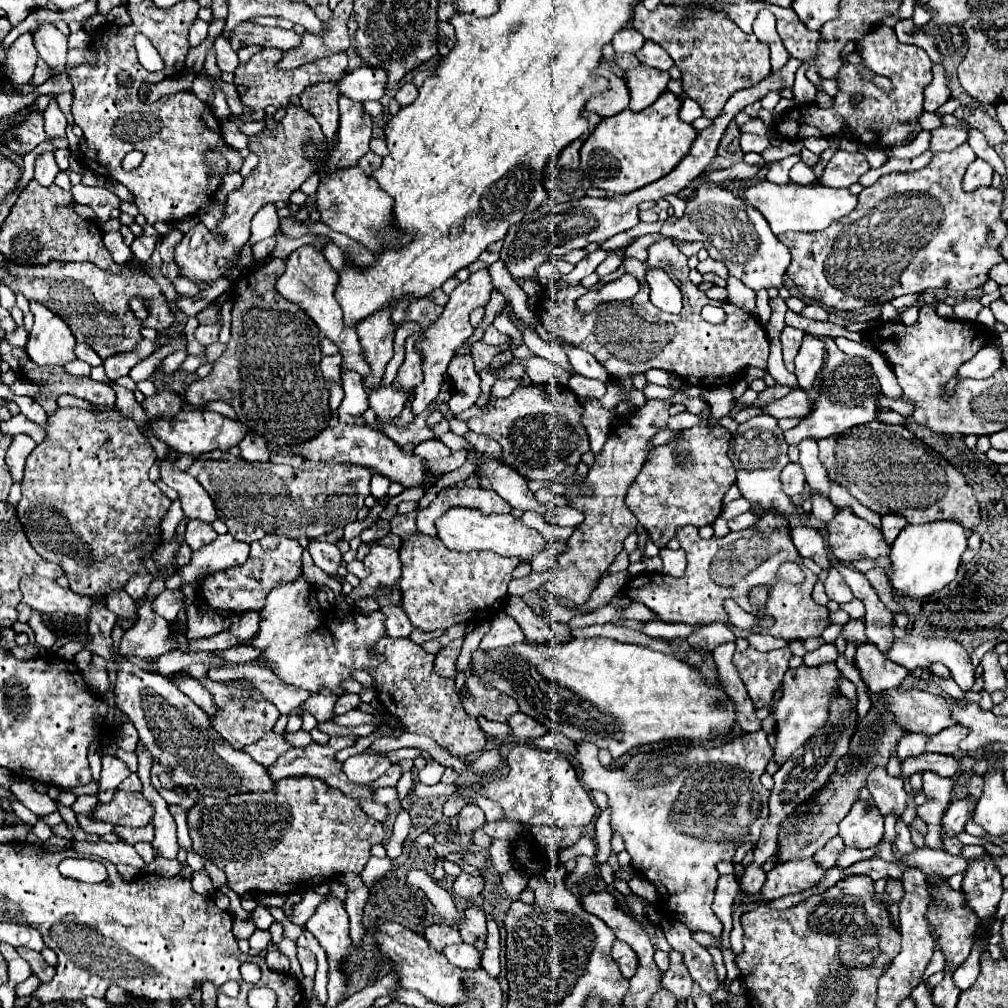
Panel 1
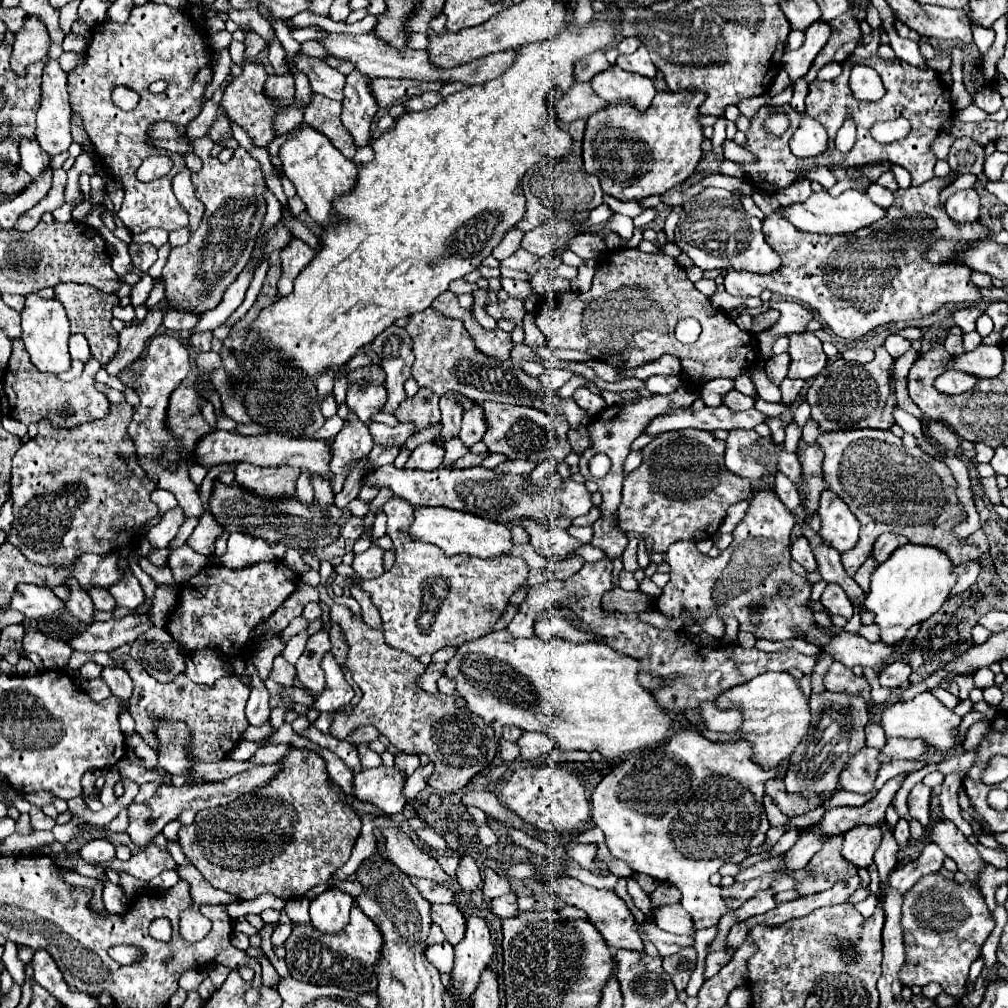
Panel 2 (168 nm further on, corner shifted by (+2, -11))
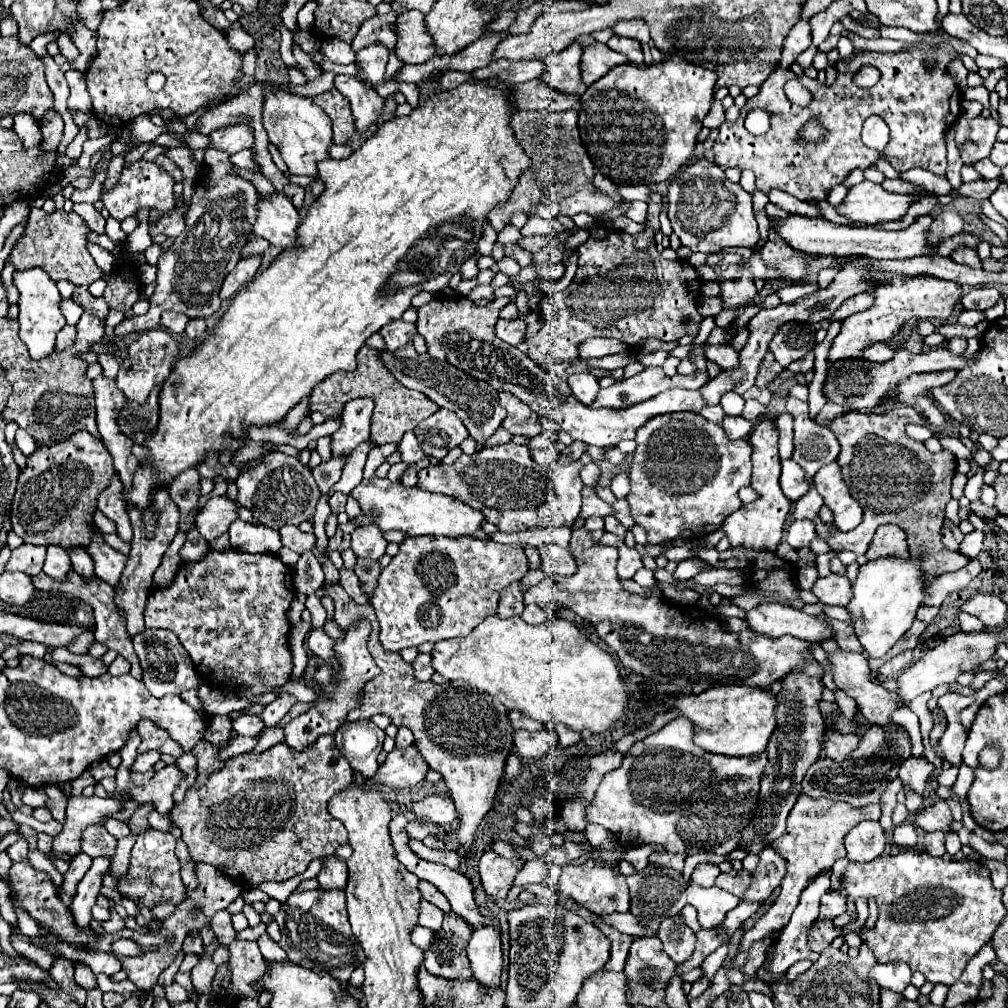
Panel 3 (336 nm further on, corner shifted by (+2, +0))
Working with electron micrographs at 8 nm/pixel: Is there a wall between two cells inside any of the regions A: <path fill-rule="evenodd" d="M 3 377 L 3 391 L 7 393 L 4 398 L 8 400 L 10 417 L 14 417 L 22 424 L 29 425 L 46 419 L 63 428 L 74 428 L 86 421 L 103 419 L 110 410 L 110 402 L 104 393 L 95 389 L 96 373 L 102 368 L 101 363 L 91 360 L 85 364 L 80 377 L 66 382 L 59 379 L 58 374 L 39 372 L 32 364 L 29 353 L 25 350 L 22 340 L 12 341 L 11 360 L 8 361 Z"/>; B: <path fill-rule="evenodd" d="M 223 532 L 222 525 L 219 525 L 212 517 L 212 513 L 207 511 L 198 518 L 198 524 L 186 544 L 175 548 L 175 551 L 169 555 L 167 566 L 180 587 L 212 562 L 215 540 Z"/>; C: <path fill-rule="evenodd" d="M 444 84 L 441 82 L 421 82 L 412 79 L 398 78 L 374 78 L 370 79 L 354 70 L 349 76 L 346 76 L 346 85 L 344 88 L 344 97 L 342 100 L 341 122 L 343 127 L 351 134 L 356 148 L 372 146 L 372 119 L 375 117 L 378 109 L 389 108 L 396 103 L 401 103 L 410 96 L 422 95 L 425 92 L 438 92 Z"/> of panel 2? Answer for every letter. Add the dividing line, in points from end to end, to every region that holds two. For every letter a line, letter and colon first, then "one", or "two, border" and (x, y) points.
A: one
B: two, border (186, 544), (197, 552), (211, 557)
C: two, border (370, 79), (368, 81), (370, 93), (380, 107)

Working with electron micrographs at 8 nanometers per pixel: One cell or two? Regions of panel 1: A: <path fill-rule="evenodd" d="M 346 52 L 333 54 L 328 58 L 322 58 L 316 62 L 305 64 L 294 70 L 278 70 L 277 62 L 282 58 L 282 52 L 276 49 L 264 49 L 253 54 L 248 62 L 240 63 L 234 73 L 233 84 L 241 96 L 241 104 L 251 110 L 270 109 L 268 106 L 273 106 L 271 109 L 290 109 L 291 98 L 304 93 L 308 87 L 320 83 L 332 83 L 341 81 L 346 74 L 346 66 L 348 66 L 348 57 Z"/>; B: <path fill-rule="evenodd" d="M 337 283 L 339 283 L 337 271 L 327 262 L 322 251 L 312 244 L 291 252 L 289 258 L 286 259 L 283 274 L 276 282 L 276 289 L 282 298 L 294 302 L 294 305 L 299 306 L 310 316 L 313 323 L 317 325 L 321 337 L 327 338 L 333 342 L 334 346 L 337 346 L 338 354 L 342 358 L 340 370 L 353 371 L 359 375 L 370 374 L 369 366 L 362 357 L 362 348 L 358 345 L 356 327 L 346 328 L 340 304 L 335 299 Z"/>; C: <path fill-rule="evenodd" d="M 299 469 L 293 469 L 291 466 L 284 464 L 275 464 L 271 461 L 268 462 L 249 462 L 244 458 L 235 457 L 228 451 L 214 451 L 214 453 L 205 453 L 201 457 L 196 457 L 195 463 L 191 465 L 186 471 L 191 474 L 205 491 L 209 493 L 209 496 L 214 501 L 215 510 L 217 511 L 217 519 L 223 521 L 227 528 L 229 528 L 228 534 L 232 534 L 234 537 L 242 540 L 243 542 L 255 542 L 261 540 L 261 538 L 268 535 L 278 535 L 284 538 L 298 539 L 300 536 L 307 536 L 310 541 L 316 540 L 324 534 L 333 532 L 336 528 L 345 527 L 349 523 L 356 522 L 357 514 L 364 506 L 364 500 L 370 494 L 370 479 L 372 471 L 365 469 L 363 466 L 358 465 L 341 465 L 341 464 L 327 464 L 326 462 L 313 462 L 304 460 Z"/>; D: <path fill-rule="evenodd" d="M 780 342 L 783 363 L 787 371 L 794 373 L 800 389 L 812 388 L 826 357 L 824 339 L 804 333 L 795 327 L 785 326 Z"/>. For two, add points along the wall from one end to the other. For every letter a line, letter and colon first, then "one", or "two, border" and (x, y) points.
A: one
B: one
C: one
D: two, border (804, 333), (793, 359), (794, 372)

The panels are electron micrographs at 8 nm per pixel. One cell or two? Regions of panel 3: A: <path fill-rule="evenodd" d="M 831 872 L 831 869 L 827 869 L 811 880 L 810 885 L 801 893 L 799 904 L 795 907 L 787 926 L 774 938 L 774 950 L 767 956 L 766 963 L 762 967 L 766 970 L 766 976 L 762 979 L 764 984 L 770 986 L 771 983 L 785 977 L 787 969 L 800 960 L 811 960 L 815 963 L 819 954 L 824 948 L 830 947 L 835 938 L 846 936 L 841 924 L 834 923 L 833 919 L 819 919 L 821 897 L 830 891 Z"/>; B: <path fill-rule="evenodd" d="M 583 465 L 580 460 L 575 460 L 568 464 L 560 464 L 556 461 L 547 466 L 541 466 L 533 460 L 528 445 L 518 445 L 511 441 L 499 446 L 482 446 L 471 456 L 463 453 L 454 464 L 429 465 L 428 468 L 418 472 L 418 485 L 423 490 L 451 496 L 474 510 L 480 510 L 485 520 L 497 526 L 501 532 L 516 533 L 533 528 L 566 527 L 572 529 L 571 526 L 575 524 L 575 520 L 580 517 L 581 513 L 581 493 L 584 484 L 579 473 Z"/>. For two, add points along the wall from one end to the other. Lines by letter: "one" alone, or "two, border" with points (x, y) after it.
A: two, border (818, 919), (810, 926), (806, 937), (809, 948), (819, 953)
B: one

